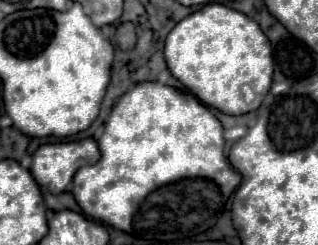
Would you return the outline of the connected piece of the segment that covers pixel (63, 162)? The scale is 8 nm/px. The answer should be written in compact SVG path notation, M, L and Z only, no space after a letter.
M92 138L44 144L36 150L30 172L44 192L60 194L68 188L78 168L96 164L98 160L98 144Z

